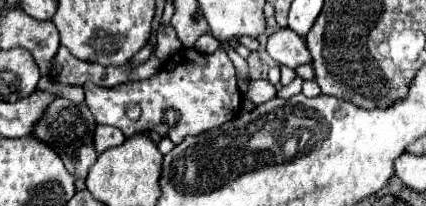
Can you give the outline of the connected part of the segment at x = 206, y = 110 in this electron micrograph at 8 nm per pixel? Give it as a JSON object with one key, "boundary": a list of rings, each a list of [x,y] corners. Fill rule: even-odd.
{"boundary":[[[222,48],[210,56],[198,50],[180,50],[148,80],[126,82],[114,88],[100,88],[88,82],[84,84],[84,92],[86,106],[96,124],[120,128],[126,138],[136,132],[154,130],[174,144],[180,144],[186,136],[198,136],[226,124],[226,120],[232,120],[242,108],[242,94],[236,88],[236,70]]]}

